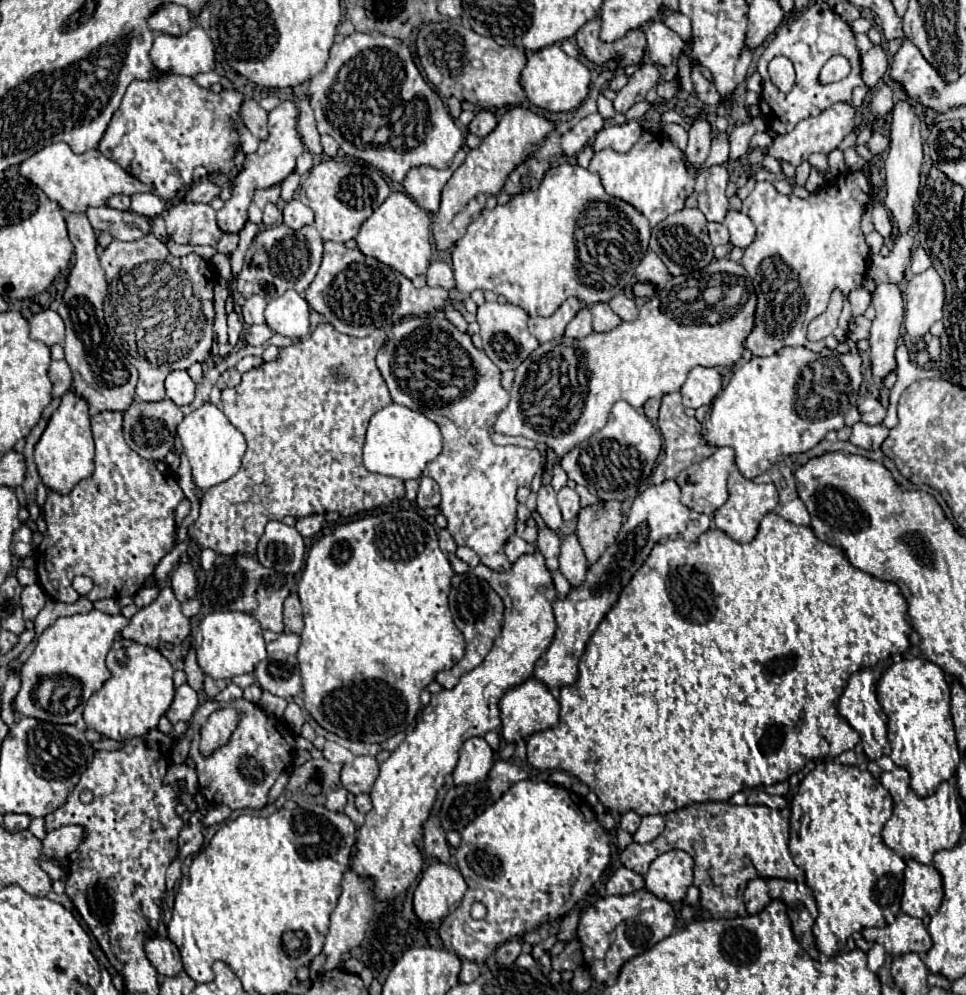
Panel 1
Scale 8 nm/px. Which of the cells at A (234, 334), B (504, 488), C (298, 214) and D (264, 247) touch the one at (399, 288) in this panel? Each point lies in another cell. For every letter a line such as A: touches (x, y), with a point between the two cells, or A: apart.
A: apart
B: touches (412, 315)
C: apart
D: touches (318, 269)

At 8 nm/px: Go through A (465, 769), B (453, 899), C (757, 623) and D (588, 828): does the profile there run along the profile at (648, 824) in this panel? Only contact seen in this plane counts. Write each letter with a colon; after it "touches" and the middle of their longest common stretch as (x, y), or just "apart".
A: apart
B: apart
C: touches (653, 814)
D: apart

